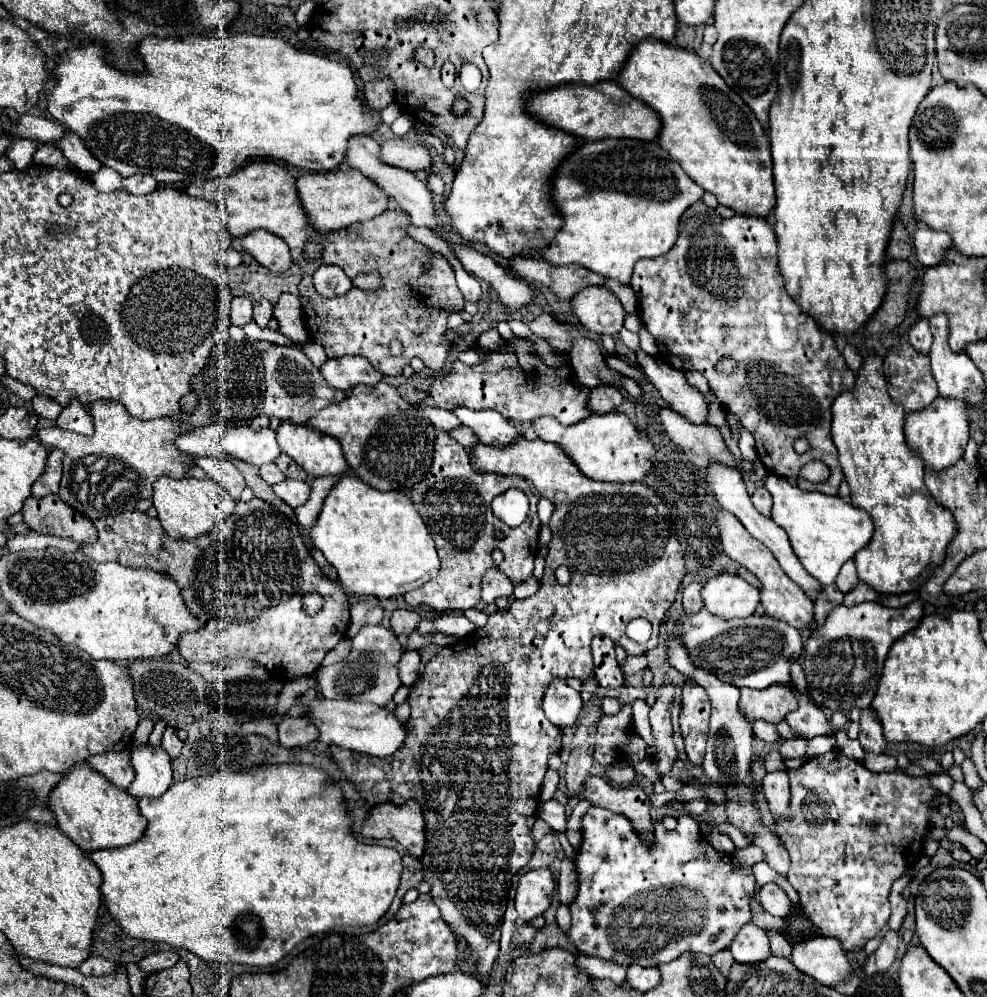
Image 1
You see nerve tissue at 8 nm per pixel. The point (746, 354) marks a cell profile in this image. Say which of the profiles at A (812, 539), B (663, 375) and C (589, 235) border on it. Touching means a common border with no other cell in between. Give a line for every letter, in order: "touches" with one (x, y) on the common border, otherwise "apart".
A: touches (817, 491)
B: touches (672, 366)
C: touches (657, 255)

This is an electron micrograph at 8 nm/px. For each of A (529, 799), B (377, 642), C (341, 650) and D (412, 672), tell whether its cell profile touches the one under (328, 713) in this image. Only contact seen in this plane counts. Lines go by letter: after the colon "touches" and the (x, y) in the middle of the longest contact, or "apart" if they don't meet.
A: touches (372, 755)
B: touches (354, 700)
C: apart
D: apart

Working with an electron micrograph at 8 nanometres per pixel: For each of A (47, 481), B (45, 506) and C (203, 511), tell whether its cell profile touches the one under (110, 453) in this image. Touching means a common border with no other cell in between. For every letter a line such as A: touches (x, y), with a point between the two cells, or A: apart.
A: touches (62, 466)
B: touches (73, 508)
C: touches (164, 476)

